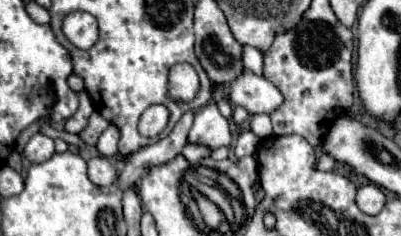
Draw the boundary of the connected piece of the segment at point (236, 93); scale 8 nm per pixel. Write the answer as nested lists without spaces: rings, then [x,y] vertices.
[[[243,70],[235,82],[229,82],[229,102],[233,106],[243,106],[249,114],[271,114],[283,104],[283,96],[263,76]]]

